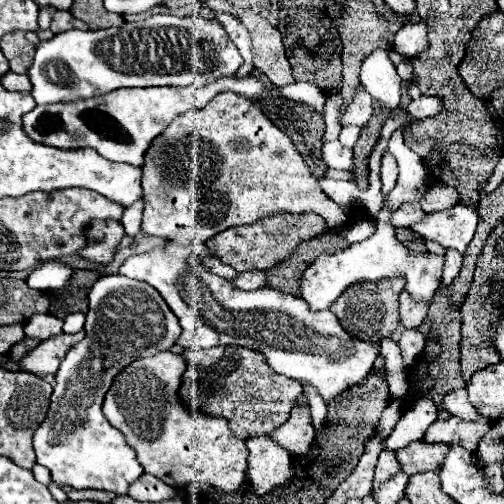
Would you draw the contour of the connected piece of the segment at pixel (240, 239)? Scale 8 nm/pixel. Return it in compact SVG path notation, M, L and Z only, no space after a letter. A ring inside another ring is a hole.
M274 214L268 218L258 220L252 226L238 226L238 228L228 228L220 234L216 234L212 240L208 240L208 248L216 252L216 256L224 262L236 268L238 272L246 270L268 270L274 268L280 260L288 258L290 252L296 252L296 248L304 240L312 240L314 236L322 234L326 230L326 222L318 214Z

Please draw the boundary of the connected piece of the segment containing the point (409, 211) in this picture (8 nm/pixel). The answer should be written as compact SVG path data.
M402 204L392 216L392 224L394 226L412 226L416 222L422 222L424 218L426 218L426 212L418 204Z

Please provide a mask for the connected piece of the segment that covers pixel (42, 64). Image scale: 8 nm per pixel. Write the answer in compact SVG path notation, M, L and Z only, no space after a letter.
M156 14L140 22L124 22L120 28L94 32L68 30L50 40L42 40L28 76L34 86L32 96L36 104L46 106L54 102L88 100L132 86L204 86L218 78L234 76L240 66L242 56L218 20Z

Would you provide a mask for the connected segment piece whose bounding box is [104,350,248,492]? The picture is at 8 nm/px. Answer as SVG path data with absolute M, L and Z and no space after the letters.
M160 352L152 358L140 358L124 368L104 400L104 416L118 428L130 448L136 450L144 472L162 482L180 488L205 481L206 484L234 492L244 482L248 448L246 442L232 436L228 420L206 414L192 414L180 404L180 376L184 376L184 356Z

